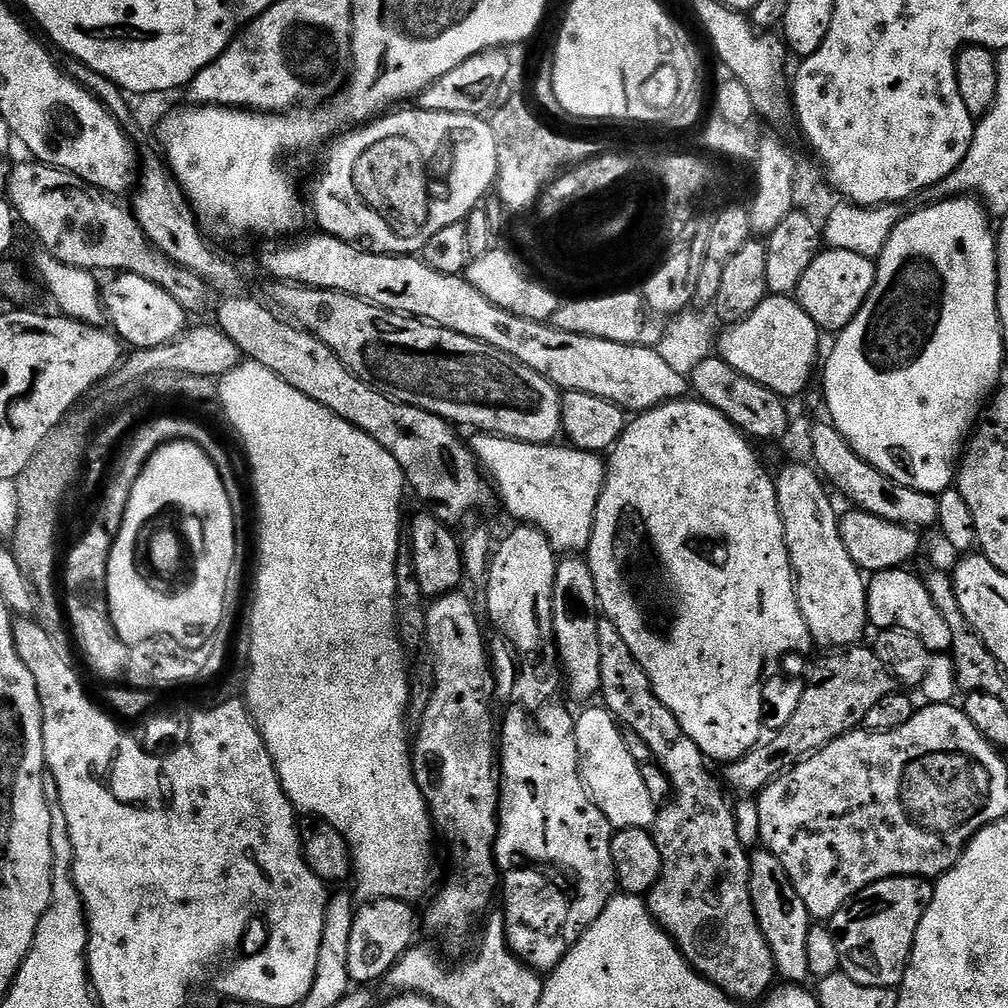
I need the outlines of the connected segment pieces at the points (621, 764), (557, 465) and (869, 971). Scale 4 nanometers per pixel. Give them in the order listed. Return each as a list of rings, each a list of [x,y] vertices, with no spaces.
[[[588,708],[575,717],[575,746],[579,756],[581,780],[592,800],[615,829],[649,829],[655,823],[658,808],[652,804],[643,785],[640,765],[626,748],[623,731],[608,709]]]
[[[476,434],[470,440],[472,455],[479,462],[481,469],[490,477],[498,500],[510,515],[524,526],[536,528],[550,542],[550,546],[558,554],[580,554],[587,549],[592,537],[592,523],[598,506],[598,498],[602,494],[606,464],[595,452],[581,452],[571,446],[559,448],[559,443],[527,444],[521,440],[507,440],[495,434]]]
[[[914,876],[877,880],[832,915],[830,927],[838,946],[840,971],[862,986],[899,989],[926,907],[926,888],[924,892],[920,884],[923,883]]]

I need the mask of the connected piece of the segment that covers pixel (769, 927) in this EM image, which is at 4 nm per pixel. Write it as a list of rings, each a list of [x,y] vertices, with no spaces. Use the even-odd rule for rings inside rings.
[[[756,850],[751,853],[748,866],[748,891],[752,894],[752,909],[756,912],[756,921],[760,924],[760,933],[764,935],[770,950],[772,960],[776,963],[776,971],[781,977],[785,976],[788,982],[804,982],[809,979],[808,963],[806,962],[806,938],[810,927],[810,917],[802,898],[794,890],[788,880],[786,870],[774,858],[774,854],[767,850]]]

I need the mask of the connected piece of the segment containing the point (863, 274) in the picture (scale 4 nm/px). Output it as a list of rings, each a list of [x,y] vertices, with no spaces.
[[[828,248],[810,262],[806,274],[802,274],[802,282],[798,282],[794,299],[806,314],[810,314],[810,318],[814,318],[821,330],[838,334],[866,302],[875,277],[876,266],[870,258],[862,258],[862,254],[854,254],[850,250]]]

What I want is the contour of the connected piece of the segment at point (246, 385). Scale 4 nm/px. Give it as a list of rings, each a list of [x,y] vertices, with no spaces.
[[[245,359],[237,368],[219,377],[218,404],[224,407],[225,418],[232,423],[233,430],[240,435],[240,440],[248,451],[248,464],[252,467],[252,480],[256,483],[256,508],[260,511],[260,561],[256,564],[256,597],[252,600],[250,656],[246,668],[248,676],[246,675],[246,683],[242,688],[243,703],[264,740],[282,790],[287,794],[293,808],[297,813],[330,822],[330,826],[334,826],[344,835],[352,854],[354,880],[356,876],[355,895],[364,902],[423,901],[429,895],[428,883],[432,880],[431,840],[434,837],[434,825],[426,798],[412,773],[410,742],[404,734],[410,676],[404,673],[406,652],[395,626],[395,562],[402,545],[400,503],[404,500],[404,492],[406,493],[402,466],[398,466],[398,462],[394,462],[394,454],[378,446],[378,442],[374,442],[370,434],[338,418],[338,414],[330,414],[326,406],[318,406],[314,398],[306,398],[302,390],[294,390],[294,386],[282,382],[282,378],[274,374],[274,370],[266,370],[266,366],[253,360]]]

